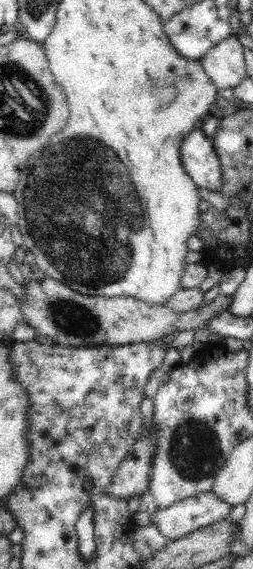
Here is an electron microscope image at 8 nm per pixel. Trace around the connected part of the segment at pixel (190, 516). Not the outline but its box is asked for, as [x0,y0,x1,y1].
[150,492,232,541]

